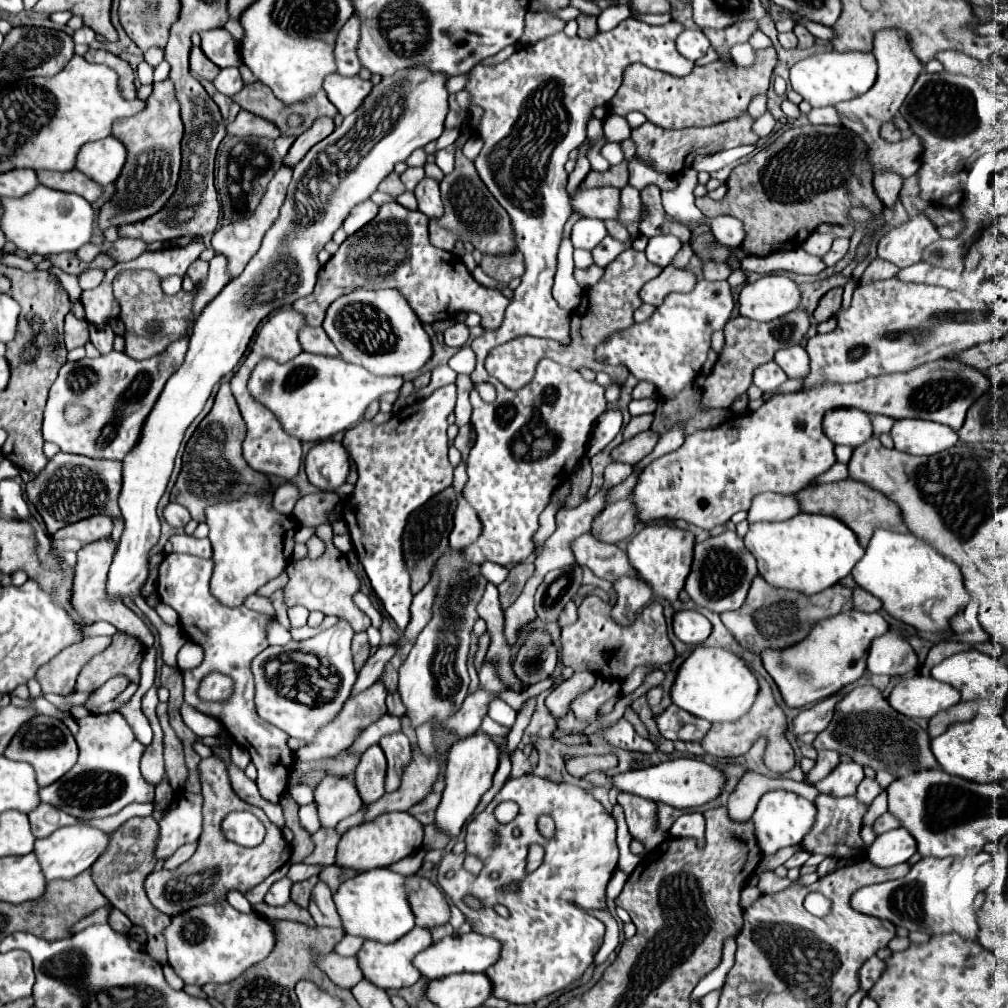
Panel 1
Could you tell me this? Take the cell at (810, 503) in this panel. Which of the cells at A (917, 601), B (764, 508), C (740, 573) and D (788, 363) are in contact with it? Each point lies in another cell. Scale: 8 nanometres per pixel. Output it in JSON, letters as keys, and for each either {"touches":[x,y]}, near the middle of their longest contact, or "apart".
{"A":{"touches":[887,529]},"B":{"touches":[798,502]},"C":"apart","D":"apart"}

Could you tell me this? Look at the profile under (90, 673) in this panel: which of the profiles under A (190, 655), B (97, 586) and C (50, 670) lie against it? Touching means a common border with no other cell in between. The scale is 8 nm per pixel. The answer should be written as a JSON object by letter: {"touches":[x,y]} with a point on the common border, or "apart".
{"A":"apart","B":{"touches":[134,636]},"C":{"touches":[100,651]}}

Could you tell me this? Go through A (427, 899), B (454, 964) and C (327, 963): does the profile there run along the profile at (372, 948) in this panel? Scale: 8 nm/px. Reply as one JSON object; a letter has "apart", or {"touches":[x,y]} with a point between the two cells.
{"A":{"touches":[422,926]},"B":{"touches":[416,955]},"C":{"touches":[359,967]}}

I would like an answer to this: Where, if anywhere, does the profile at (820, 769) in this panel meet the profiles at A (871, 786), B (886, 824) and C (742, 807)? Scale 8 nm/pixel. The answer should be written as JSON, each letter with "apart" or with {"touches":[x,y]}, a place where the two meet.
{"A":"apart","B":"apart","C":{"touches":[808,783]}}

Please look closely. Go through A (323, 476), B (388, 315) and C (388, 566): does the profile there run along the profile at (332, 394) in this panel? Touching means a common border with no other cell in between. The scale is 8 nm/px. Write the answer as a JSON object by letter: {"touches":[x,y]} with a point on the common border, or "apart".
{"A":{"touches":[322,440]},"B":{"touches":[369,370]},"C":{"touches":[354,425]}}

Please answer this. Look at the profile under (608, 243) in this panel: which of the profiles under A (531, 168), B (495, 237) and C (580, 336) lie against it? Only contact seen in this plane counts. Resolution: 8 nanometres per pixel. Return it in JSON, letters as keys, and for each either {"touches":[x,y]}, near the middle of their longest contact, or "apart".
{"A":"apart","B":"apart","C":{"touches":[617,256]}}

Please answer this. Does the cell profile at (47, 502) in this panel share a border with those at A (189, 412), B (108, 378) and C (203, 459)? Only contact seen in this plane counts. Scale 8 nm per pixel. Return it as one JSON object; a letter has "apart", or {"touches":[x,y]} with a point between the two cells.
{"A":{"touches":[120,490]},"B":{"touches":[91,456]},"C":"apart"}

